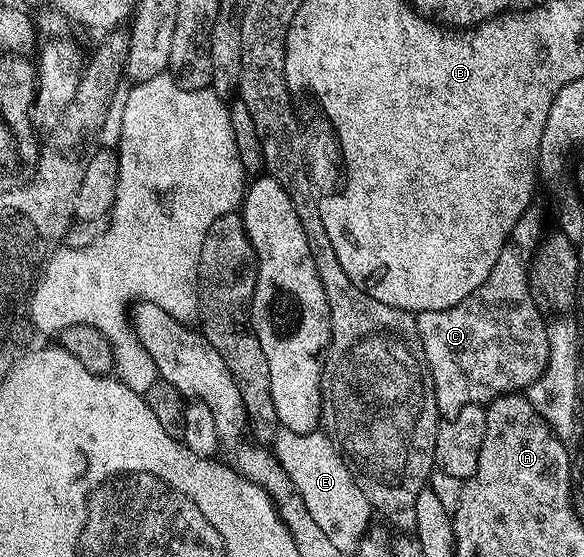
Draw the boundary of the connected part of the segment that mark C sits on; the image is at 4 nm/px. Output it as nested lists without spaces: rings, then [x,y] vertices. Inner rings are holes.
[[[535,211],[524,213],[523,218],[513,227],[505,247],[501,247],[501,255],[497,255],[493,271],[489,271],[489,277],[475,291],[453,307],[418,314],[423,358],[427,361],[440,414],[456,413],[466,405],[486,406],[504,393],[526,391],[545,371],[549,359],[549,329],[546,324],[543,326],[544,314],[533,299],[531,284],[527,278],[531,258],[535,256],[535,247],[544,233]]]

